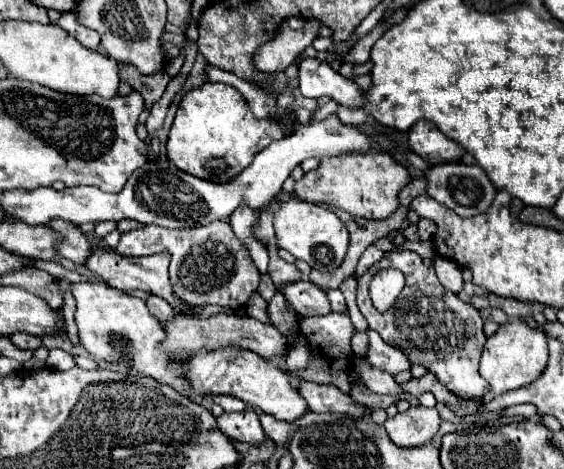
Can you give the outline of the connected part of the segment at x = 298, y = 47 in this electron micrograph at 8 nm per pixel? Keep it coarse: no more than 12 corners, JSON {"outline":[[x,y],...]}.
{"outline":[[307,19],[300,31],[284,21],[278,37],[258,49],[254,65],[284,71],[314,43],[322,27]]}

